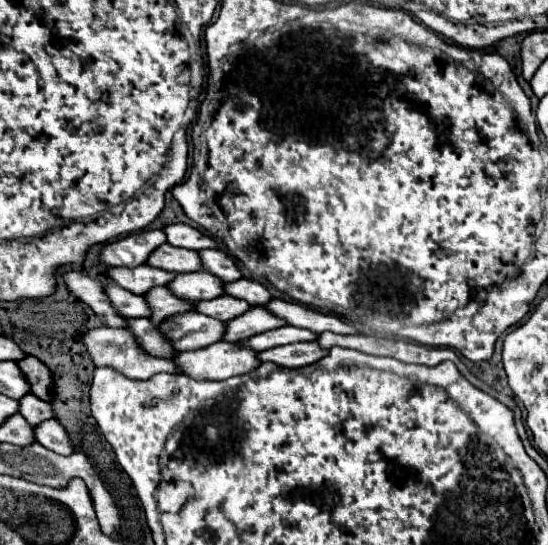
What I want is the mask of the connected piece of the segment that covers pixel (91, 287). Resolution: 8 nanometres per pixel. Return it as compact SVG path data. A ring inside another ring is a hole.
M74 270L64 272L64 282L66 282L66 288L68 288L76 298L80 298L82 302L86 302L96 314L102 314L102 316L106 318L106 324L108 324L108 326L122 328L122 324L126 324L126 318L118 316L118 314L114 312L114 308L110 306L110 302L106 300L100 282L88 278L88 276L82 274L82 272L74 272Z

